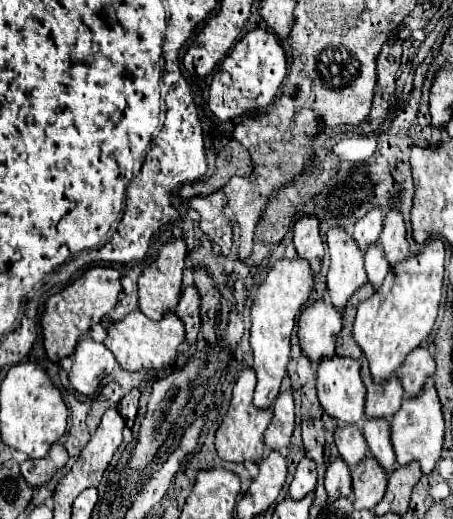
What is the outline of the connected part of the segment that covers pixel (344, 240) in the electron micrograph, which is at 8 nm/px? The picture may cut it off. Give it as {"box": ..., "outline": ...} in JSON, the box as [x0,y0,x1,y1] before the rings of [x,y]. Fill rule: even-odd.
{"box":[327,228,367,312],"outline":[[[331,228],[327,232],[327,246],[331,254],[331,266],[327,274],[327,294],[331,304],[343,312],[347,300],[367,282],[363,270],[363,252],[357,248],[353,236],[343,228]]]}

